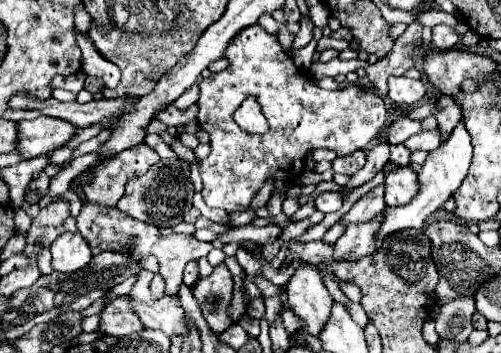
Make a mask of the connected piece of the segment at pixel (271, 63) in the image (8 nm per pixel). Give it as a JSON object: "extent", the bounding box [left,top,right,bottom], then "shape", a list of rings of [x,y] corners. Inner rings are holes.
{"extent":[198,25,386,213],"shape":[[[260,25],[242,29],[242,33],[234,37],[230,51],[226,53],[226,59],[230,61],[230,65],[224,71],[214,73],[210,79],[200,83],[200,99],[198,99],[198,107],[200,107],[198,125],[210,135],[210,147],[212,147],[210,155],[198,163],[204,181],[202,197],[210,207],[220,207],[226,213],[246,211],[256,191],[260,191],[268,179],[288,181],[292,177],[300,177],[306,155],[310,151],[330,149],[336,151],[336,155],[350,155],[358,149],[364,149],[374,137],[380,135],[380,131],[386,125],[386,105],[374,91],[356,83],[350,83],[336,91],[320,89],[312,81],[312,77],[306,71],[302,71],[292,61],[292,57],[280,47],[276,37],[268,35]],[[250,95],[258,97],[258,103],[262,105],[262,113],[268,119],[270,129],[264,135],[250,135],[234,123],[232,117],[234,111]]]}

